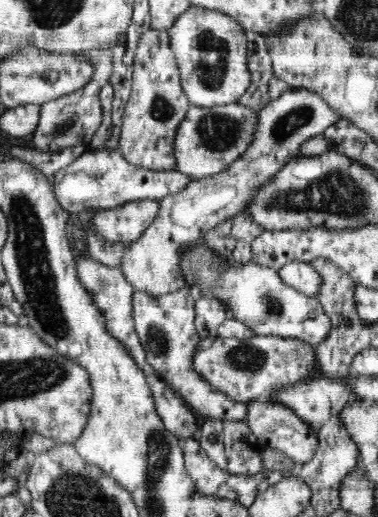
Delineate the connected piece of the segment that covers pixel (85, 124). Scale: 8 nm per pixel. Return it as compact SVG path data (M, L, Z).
M92 48L92 50L82 51L82 54L86 54L88 58L94 60L95 74L92 80L84 89L41 106L39 124L32 134L34 148L40 148L44 152L57 153L72 146L84 145L88 147L92 136L99 130L103 120L99 95L103 86L108 84L112 72L113 51L112 49Z

